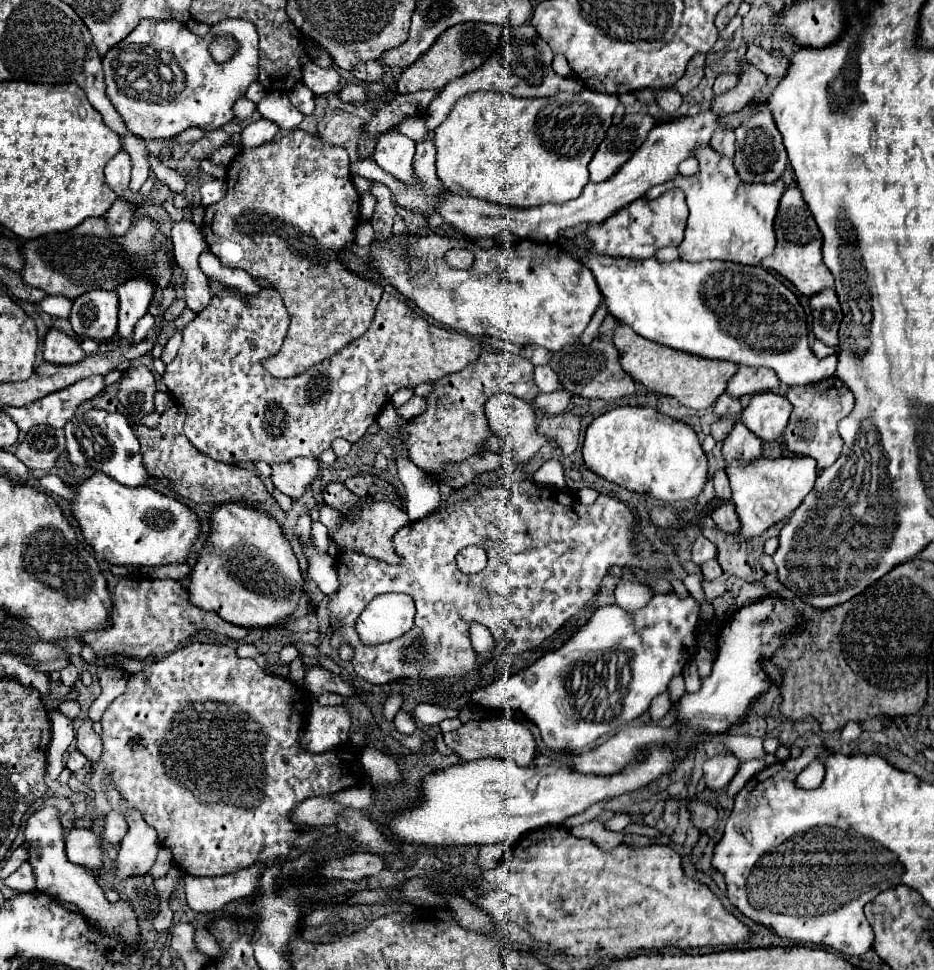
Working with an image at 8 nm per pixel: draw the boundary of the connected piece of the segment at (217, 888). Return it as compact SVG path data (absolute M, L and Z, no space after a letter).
M256 863L234 875L198 879L188 877L188 907L194 911L218 911L234 899L252 897L258 889L260 873L268 863Z

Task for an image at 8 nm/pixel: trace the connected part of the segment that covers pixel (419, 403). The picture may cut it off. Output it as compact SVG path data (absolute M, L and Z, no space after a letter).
M412 397L408 403L404 403L402 407L398 407L398 413L404 417L404 419L414 419L414 417L418 417L420 413L424 413L424 409L426 409L426 399L424 397Z

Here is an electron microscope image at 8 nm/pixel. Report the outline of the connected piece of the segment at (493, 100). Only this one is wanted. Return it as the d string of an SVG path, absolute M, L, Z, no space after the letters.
M584 89L580 95L556 93L546 99L518 99L496 91L462 97L454 105L452 115L436 129L438 177L446 191L450 189L454 195L470 195L516 209L568 203L576 199L588 183L588 163L612 123L616 105L618 97L592 93L590 89Z

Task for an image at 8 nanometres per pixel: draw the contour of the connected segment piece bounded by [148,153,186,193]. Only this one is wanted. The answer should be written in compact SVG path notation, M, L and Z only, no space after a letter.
M148 153L148 163L152 167L152 171L156 177L166 184L174 193L183 193L186 188L186 181L175 170L167 168L158 157L154 157L152 153Z

